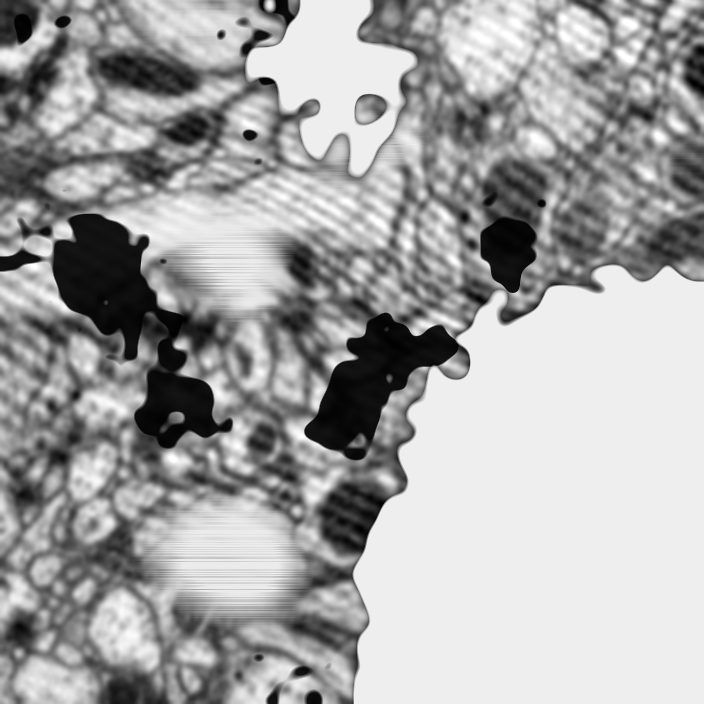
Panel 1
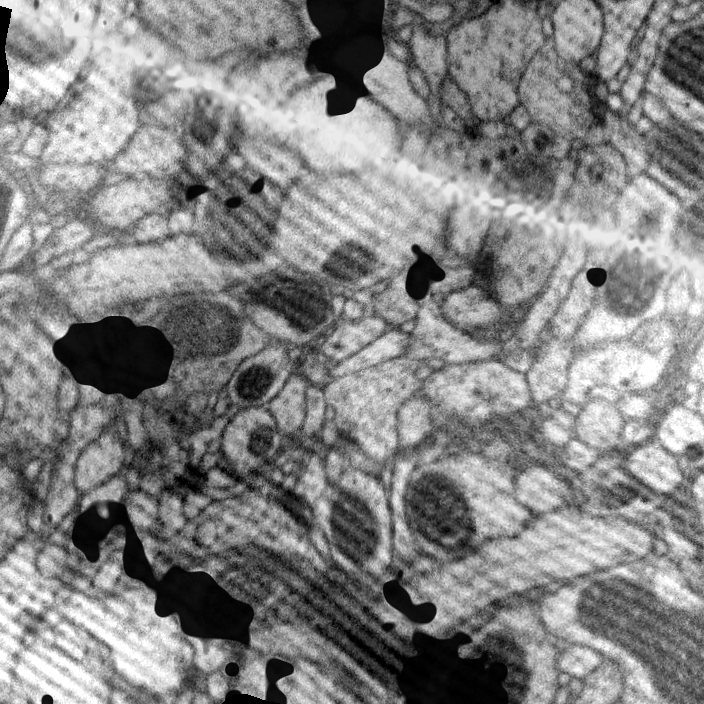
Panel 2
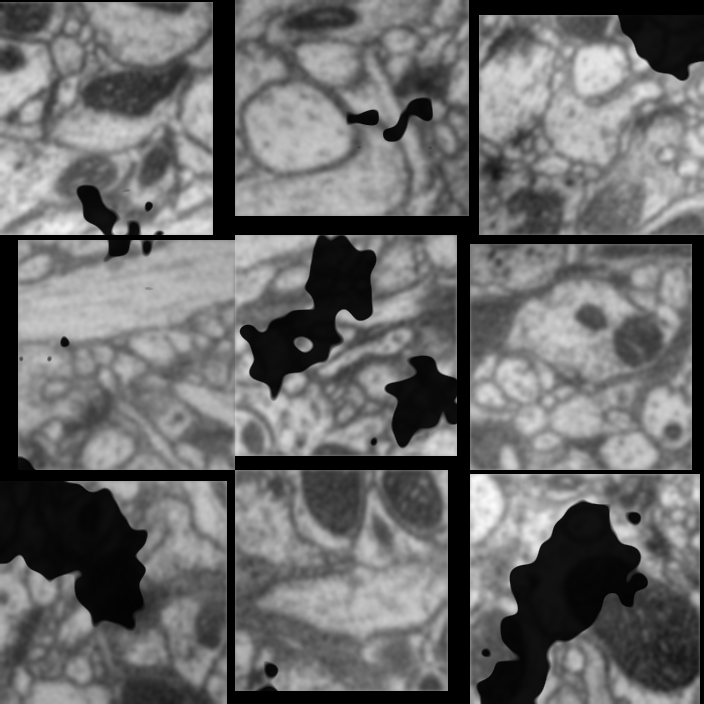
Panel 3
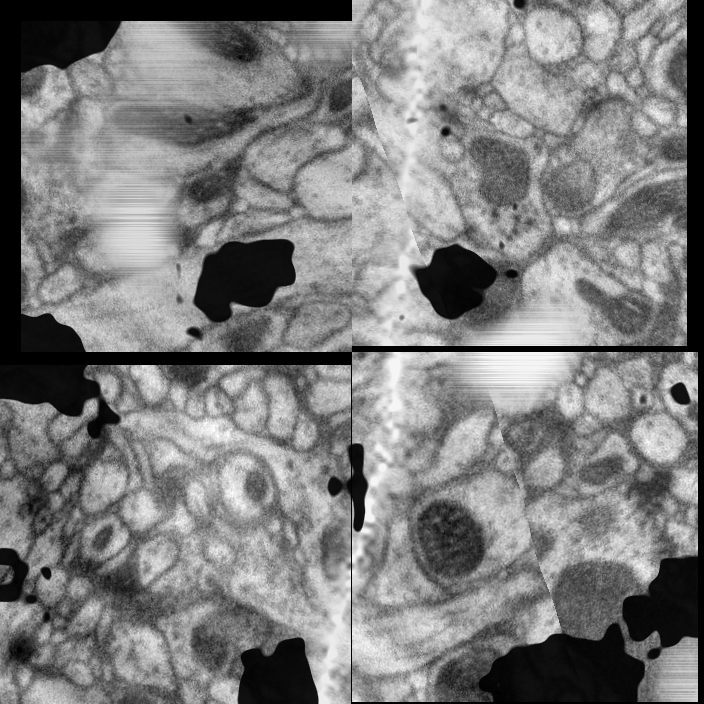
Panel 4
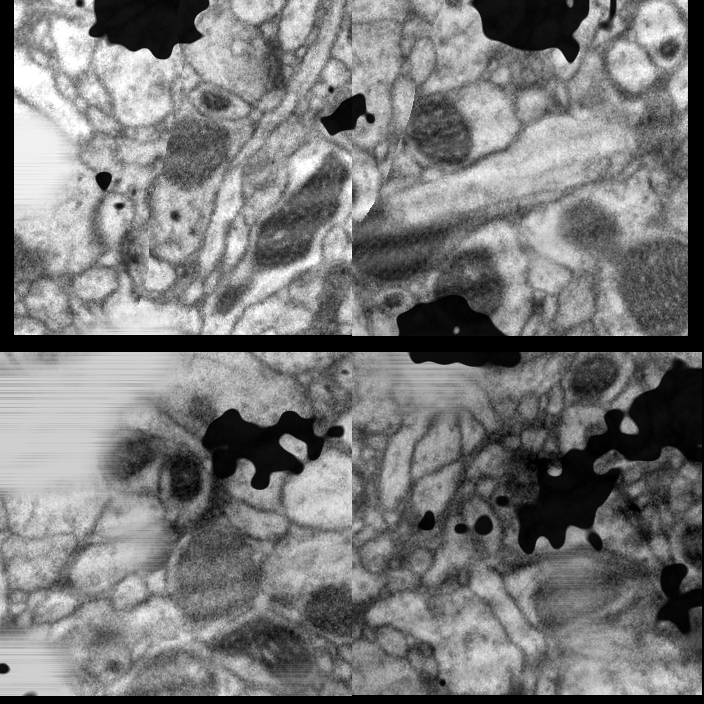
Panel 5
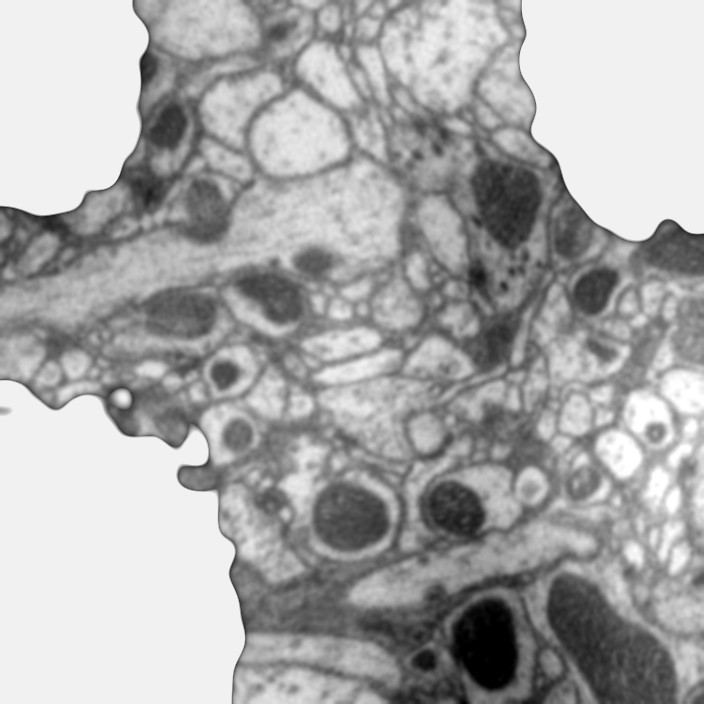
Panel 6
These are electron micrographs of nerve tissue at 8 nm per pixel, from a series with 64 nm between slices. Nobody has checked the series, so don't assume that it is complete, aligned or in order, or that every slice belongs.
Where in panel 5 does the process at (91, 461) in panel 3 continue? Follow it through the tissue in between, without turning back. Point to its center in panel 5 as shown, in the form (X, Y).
(442, 446)

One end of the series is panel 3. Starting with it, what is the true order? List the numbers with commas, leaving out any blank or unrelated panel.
3, 4, 1, 6, 2, 5

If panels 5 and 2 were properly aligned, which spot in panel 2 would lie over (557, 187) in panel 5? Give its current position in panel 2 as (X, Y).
(578, 573)

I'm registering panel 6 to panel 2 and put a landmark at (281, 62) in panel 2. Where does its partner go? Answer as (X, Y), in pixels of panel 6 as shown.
(262, 78)

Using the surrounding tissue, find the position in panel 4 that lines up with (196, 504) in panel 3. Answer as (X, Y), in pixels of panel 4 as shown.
(198, 535)

